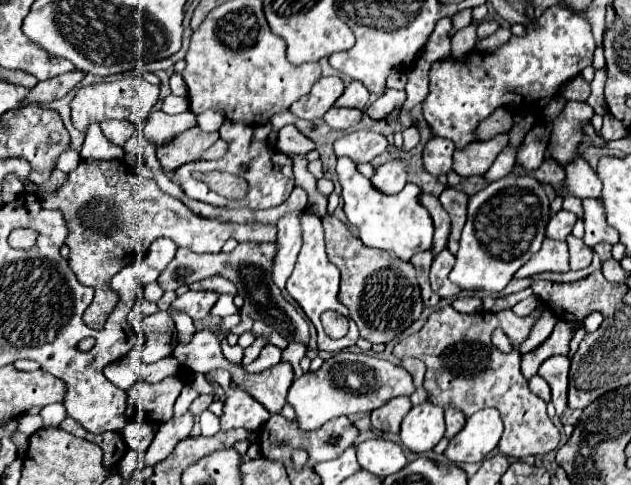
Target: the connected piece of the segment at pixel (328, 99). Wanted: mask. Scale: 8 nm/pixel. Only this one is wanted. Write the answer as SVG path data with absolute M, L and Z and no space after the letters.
M333 75L333 77L321 77L311 93L307 93L305 97L301 97L299 101L295 101L291 105L291 111L299 117L299 119L307 119L307 121L313 121L313 119L319 119L323 117L331 107L333 103L339 99L339 95L343 93L343 81L341 77Z

